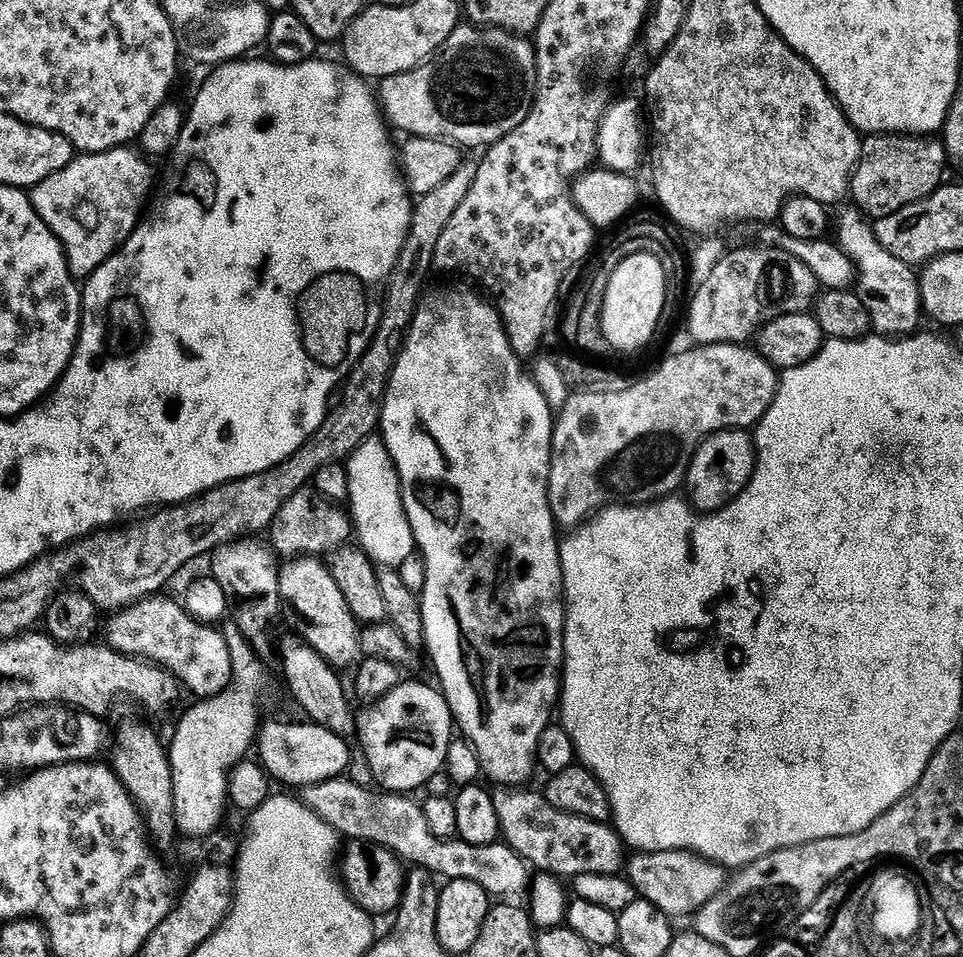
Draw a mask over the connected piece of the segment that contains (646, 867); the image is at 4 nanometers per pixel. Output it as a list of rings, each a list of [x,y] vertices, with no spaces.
[[[640,852],[644,860],[636,864],[636,881],[632,884],[643,899],[658,906],[669,918],[698,913],[716,897],[730,880],[723,864],[698,856],[695,852]]]

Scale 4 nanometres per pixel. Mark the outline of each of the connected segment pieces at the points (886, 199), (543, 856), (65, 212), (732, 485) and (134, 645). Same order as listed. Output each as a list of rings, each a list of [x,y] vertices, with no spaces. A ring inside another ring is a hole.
[[[899,134],[865,135],[860,145],[860,160],[852,171],[851,203],[873,221],[886,218],[941,187],[946,180],[944,164],[943,139]]]
[[[500,786],[491,793],[500,831],[507,845],[533,869],[557,878],[577,876],[615,876],[626,868],[626,845],[615,827],[571,816],[554,806],[543,791],[509,790]]]
[[[132,146],[112,148],[109,152],[89,152],[77,155],[65,168],[58,170],[58,174],[50,174],[50,178],[31,188],[34,210],[63,244],[73,276],[91,276],[118,251],[140,223],[154,188],[148,163],[149,157]]]
[[[725,430],[707,436],[688,465],[686,477],[687,499],[691,507],[701,514],[719,512],[744,492],[756,469],[756,445],[753,437],[744,430]]]
[[[157,594],[137,600],[135,604],[117,611],[108,624],[108,637],[106,642],[109,647],[126,656],[145,659],[157,663],[175,674],[177,681],[191,690],[197,699],[208,699],[219,696],[225,689],[231,687],[234,680],[234,657],[231,653],[229,641],[216,631],[213,625],[199,622],[189,614],[185,607],[178,601],[170,600],[167,596]]]

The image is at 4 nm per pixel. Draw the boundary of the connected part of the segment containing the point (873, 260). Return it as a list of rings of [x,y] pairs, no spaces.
[[[875,229],[871,234],[856,234],[856,250],[852,250],[849,261],[856,271],[856,293],[871,316],[875,333],[885,338],[913,335],[919,329],[920,316],[922,317],[915,269],[886,251],[878,242]]]

